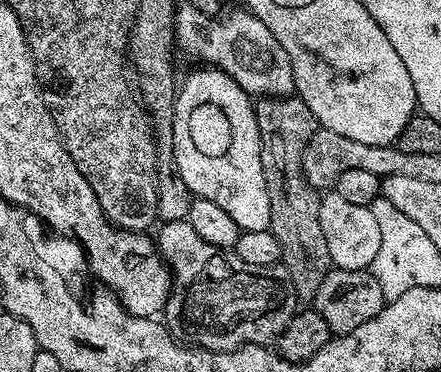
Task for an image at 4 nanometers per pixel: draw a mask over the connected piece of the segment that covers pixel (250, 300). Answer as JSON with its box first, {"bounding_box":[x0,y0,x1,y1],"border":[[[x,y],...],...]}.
{"bounding_box":[155,219,299,351],"border":[[[184,219],[162,222],[160,227],[155,246],[171,272],[167,326],[174,336],[207,351],[269,345],[280,337],[299,307],[285,266],[247,265],[237,254],[207,245]]]}

